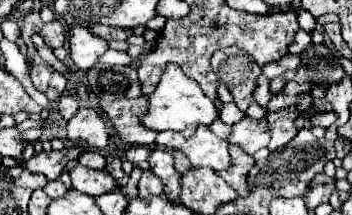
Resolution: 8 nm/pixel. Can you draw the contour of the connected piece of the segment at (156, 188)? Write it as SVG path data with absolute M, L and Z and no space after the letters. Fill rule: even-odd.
M144 171L138 181L138 197L146 199L150 195L162 195L162 193L164 193L164 183L152 171Z

